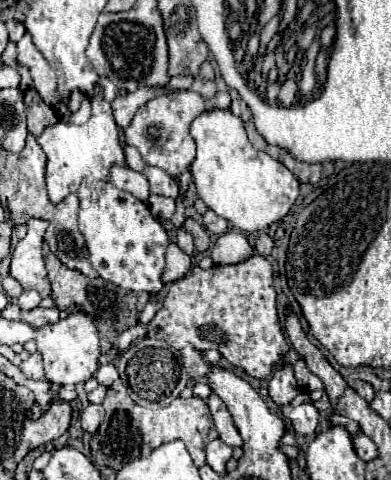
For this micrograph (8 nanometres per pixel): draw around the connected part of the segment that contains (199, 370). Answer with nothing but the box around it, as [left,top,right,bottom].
[148,254,288,378]

